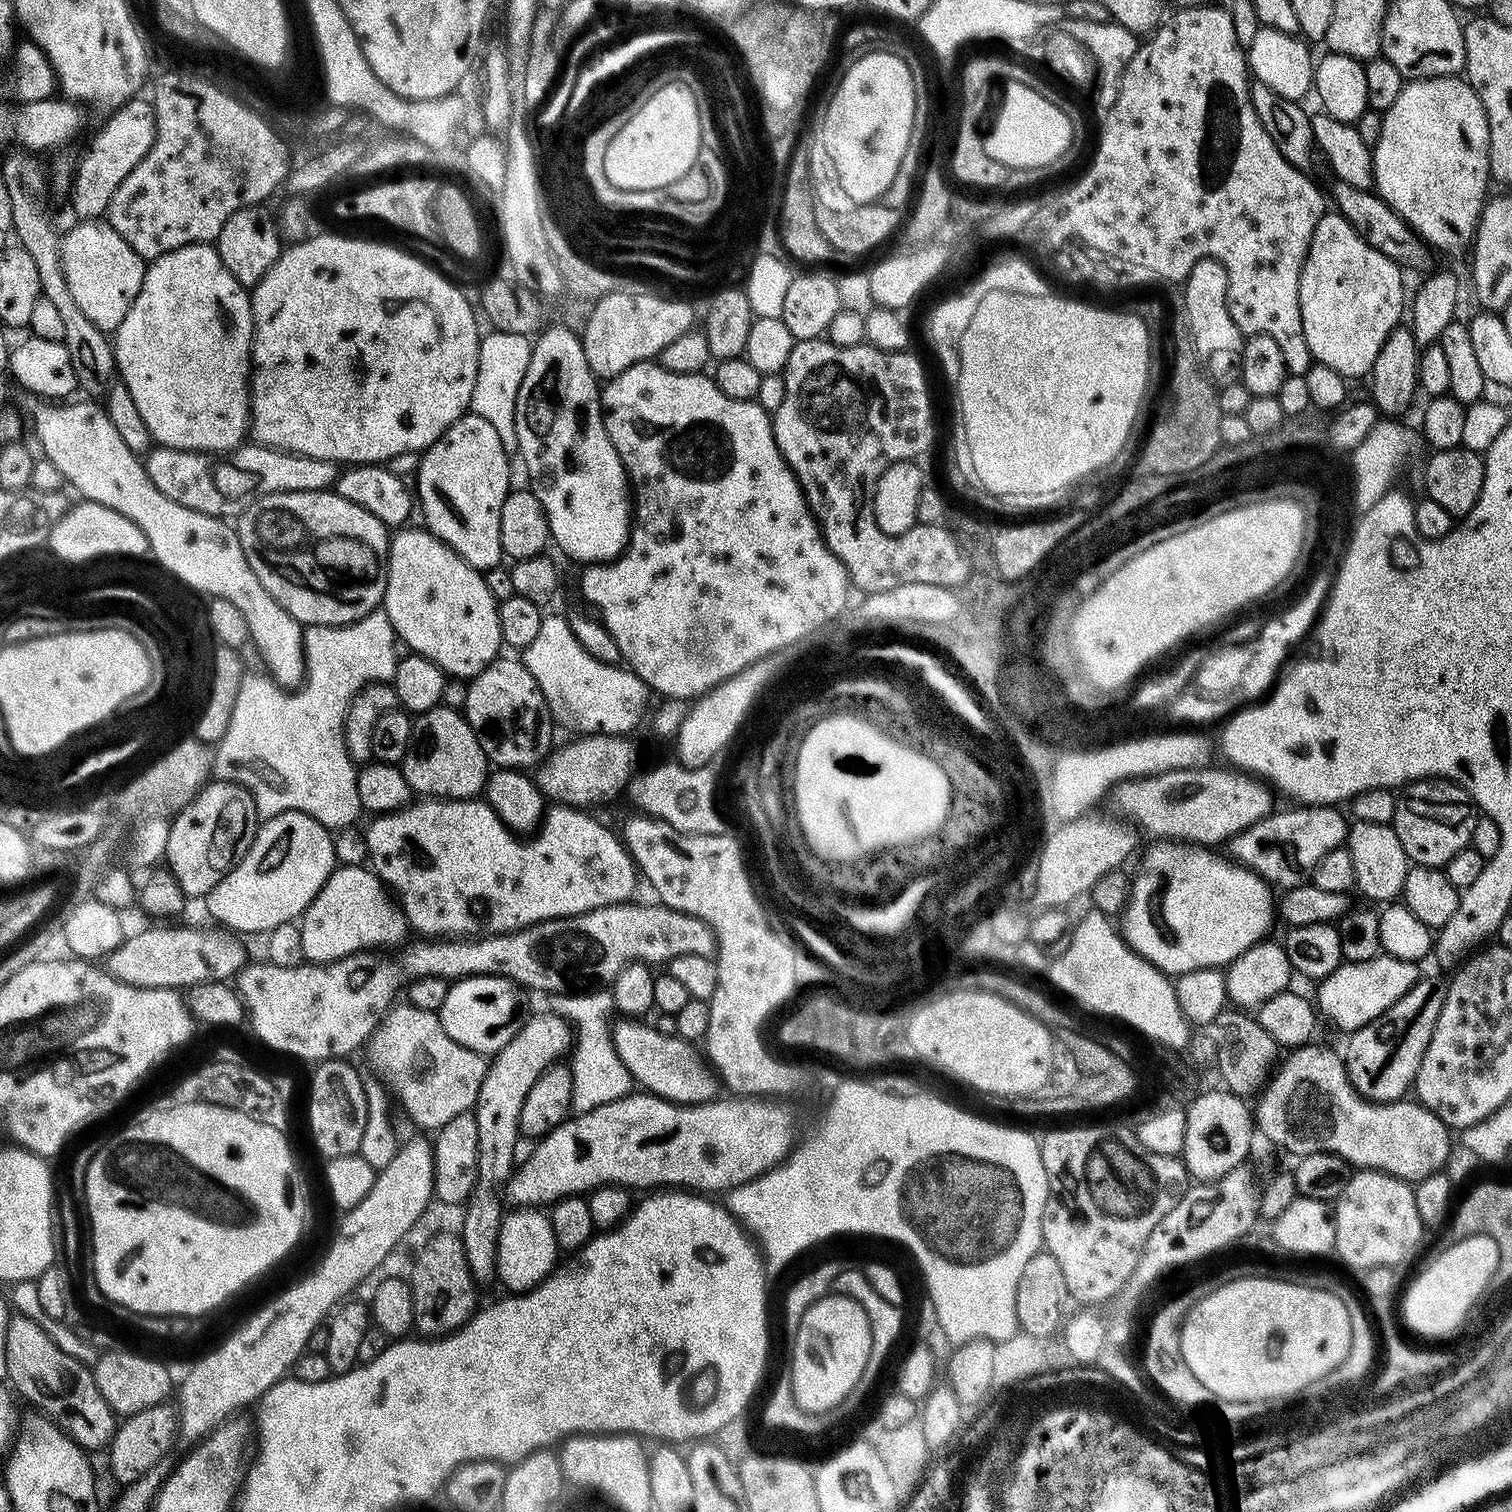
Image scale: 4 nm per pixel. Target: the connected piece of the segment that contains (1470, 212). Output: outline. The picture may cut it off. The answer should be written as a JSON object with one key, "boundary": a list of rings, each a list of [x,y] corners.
{"boundary":[[[1439,76],[1433,80],[1413,80],[1405,83],[1402,94],[1398,94],[1398,102],[1390,106],[1390,110],[1383,113],[1380,126],[1380,137],[1372,148],[1372,178],[1374,188],[1381,199],[1387,202],[1401,218],[1417,233],[1427,245],[1431,246],[1437,253],[1460,252],[1473,243],[1476,235],[1476,224],[1480,221],[1480,212],[1489,195],[1490,173],[1488,170],[1488,119],[1482,110],[1482,102],[1478,94],[1470,87],[1467,79],[1456,76]]]}

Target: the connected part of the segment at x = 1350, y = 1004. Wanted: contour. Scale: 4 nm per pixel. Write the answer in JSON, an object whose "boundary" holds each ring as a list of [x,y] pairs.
{"boundary":[[[1383,954],[1374,957],[1370,962],[1341,963],[1334,974],[1319,981],[1317,988],[1320,989],[1314,995],[1319,1015],[1323,1019],[1325,1016],[1334,1027],[1341,1028],[1344,1034],[1356,1032],[1390,1010],[1416,985],[1422,976],[1418,969],[1416,964]]]}

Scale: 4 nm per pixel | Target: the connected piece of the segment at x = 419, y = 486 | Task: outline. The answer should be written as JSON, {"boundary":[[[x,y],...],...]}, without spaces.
{"boundary":[[[475,414],[461,416],[458,422],[445,430],[442,438],[433,442],[419,457],[420,469],[416,472],[414,492],[418,497],[418,508],[424,511],[423,523],[427,531],[437,536],[446,546],[453,548],[471,568],[492,569],[501,563],[504,556],[498,522],[502,522],[502,502],[506,502],[513,487],[512,464],[508,457],[510,452],[504,448],[498,430],[486,418]]]}

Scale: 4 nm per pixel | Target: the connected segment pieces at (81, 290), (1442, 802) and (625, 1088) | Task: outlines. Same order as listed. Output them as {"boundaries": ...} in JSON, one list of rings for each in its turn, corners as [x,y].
{"boundaries":[[[[84,218],[76,223],[80,224],[63,233],[60,245],[66,283],[70,285],[70,294],[78,301],[82,314],[86,314],[86,318],[90,318],[90,322],[94,322],[98,330],[115,333],[116,327],[126,318],[126,314],[134,306],[134,300],[138,298],[138,292],[142,290],[146,261],[128,245],[122,234],[118,234],[118,230],[114,230],[106,222],[96,218]]],[[[1429,778],[1409,783],[1397,795],[1391,825],[1398,834],[1398,842],[1402,842],[1402,850],[1406,850],[1409,861],[1413,865],[1421,864],[1427,868],[1443,869],[1444,865],[1450,862],[1450,858],[1454,858],[1454,854],[1458,854],[1458,850],[1471,845],[1477,819],[1478,809],[1472,800],[1472,795],[1465,788],[1459,788],[1450,780]]],[[[588,990],[583,994],[556,994],[551,997],[551,1011],[563,1016],[574,1029],[574,1040],[577,1045],[576,1064],[572,1068],[572,1107],[575,1113],[589,1112],[606,1102],[629,1095],[633,1091],[632,1075],[622,1066],[622,1058],[612,1045],[612,1026],[616,1003],[608,990]]]]}

